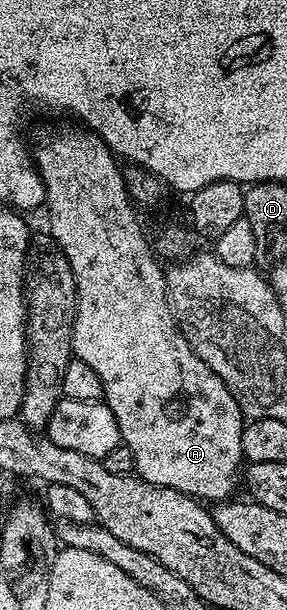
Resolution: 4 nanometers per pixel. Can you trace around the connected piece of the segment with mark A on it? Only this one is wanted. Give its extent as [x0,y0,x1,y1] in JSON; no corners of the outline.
[34,129,245,501]

